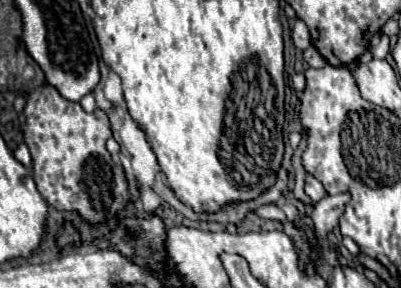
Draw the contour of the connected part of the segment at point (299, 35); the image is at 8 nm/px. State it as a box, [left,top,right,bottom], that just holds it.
[291,20,311,50]

